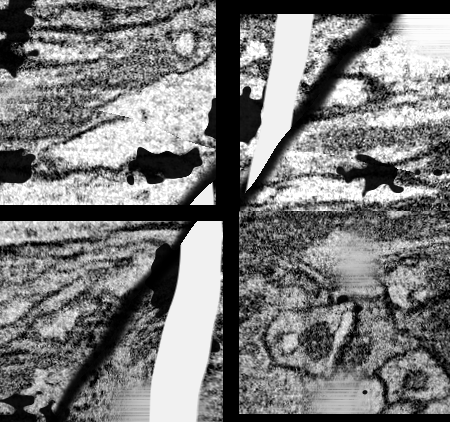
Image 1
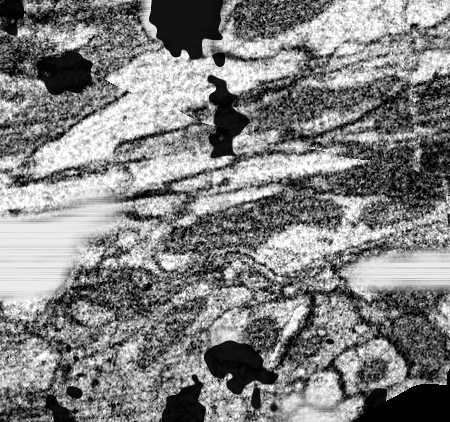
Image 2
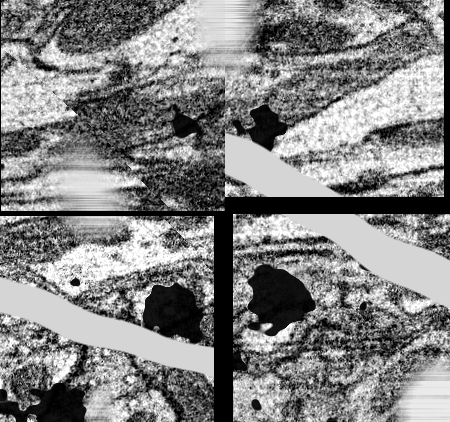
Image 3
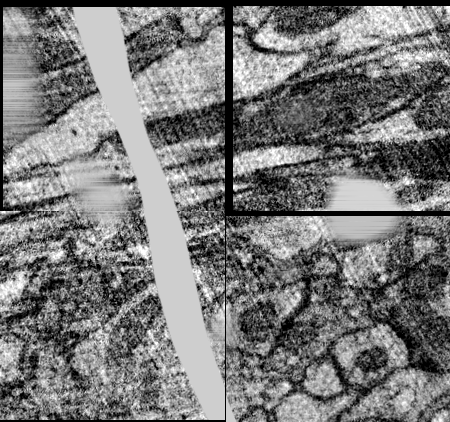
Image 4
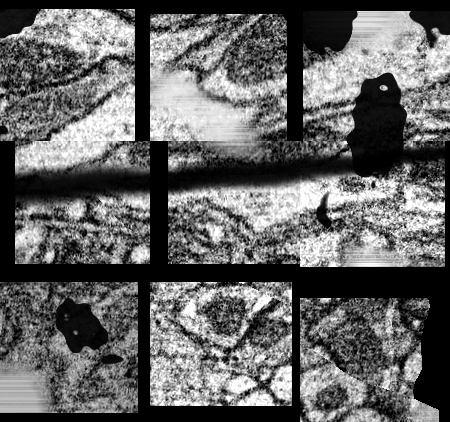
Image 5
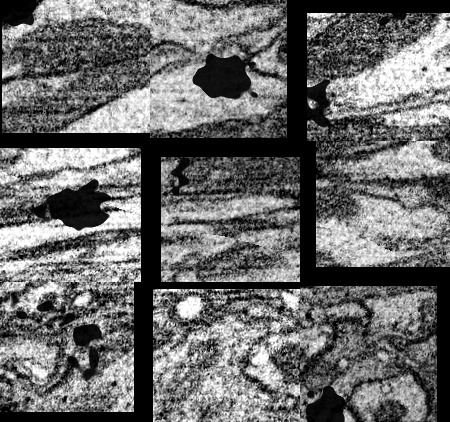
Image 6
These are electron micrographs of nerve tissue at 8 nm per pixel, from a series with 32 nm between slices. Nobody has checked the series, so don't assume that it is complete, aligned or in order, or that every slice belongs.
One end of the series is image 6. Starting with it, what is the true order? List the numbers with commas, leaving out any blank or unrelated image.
6, 5, 4, 3, 2, 1

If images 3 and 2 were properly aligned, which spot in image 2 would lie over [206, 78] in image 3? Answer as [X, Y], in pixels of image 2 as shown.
[377, 67]

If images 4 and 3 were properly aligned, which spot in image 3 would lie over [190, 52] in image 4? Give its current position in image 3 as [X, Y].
[436, 60]

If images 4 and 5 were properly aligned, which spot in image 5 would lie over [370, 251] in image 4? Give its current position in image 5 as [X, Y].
[321, 239]

